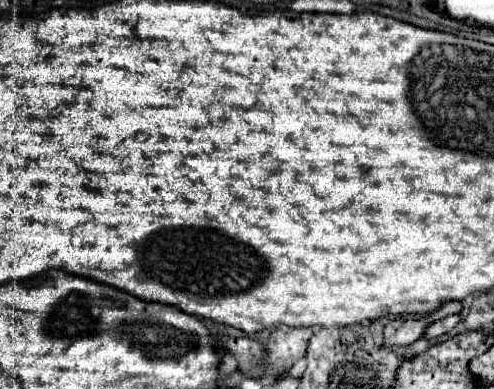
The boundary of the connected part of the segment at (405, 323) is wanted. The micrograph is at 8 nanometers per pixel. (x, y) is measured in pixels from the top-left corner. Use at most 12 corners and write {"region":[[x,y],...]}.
{"region":[[447,303],[425,319],[397,317],[383,329],[383,347],[407,347],[425,327],[461,311]]}

